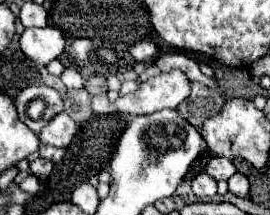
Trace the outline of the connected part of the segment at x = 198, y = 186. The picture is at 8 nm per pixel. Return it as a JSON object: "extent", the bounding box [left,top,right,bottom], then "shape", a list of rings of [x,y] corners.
{"extent":[191,172,217,198],"shape":[[[201,172],[193,182],[191,182],[191,188],[193,188],[193,192],[195,192],[195,196],[199,196],[199,198],[211,198],[211,196],[215,196],[217,194],[217,182],[211,178],[211,176],[207,176],[205,172]]]}

